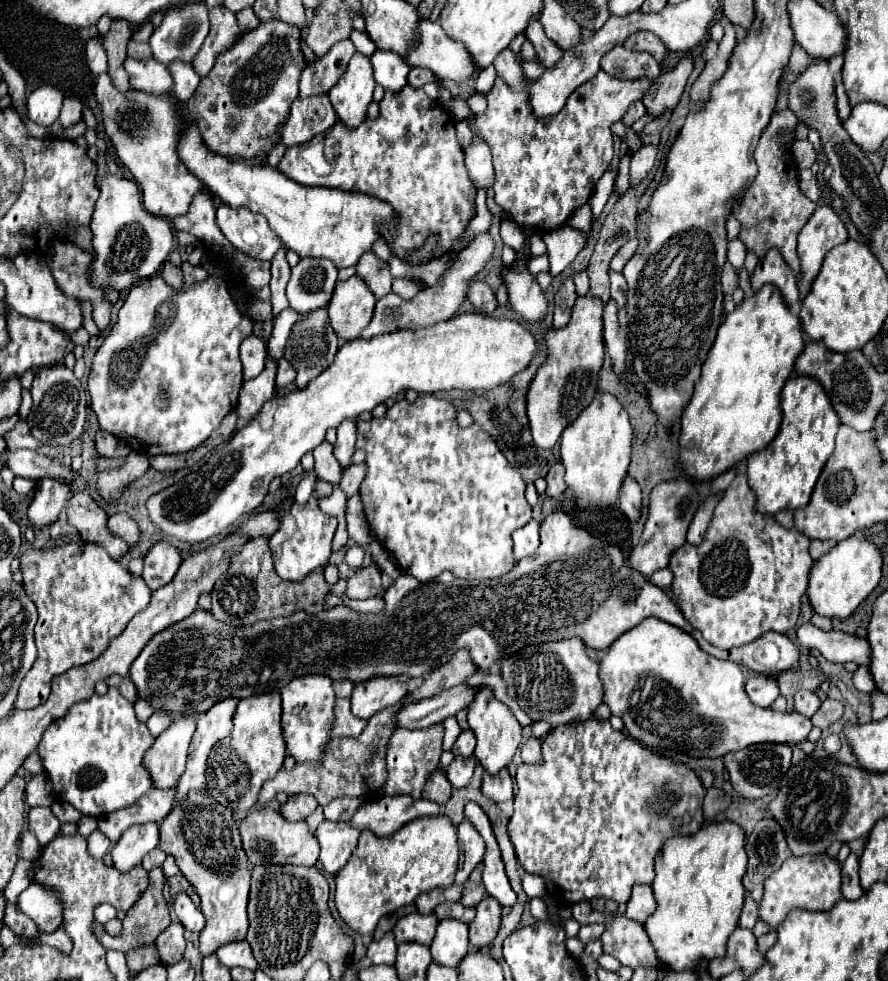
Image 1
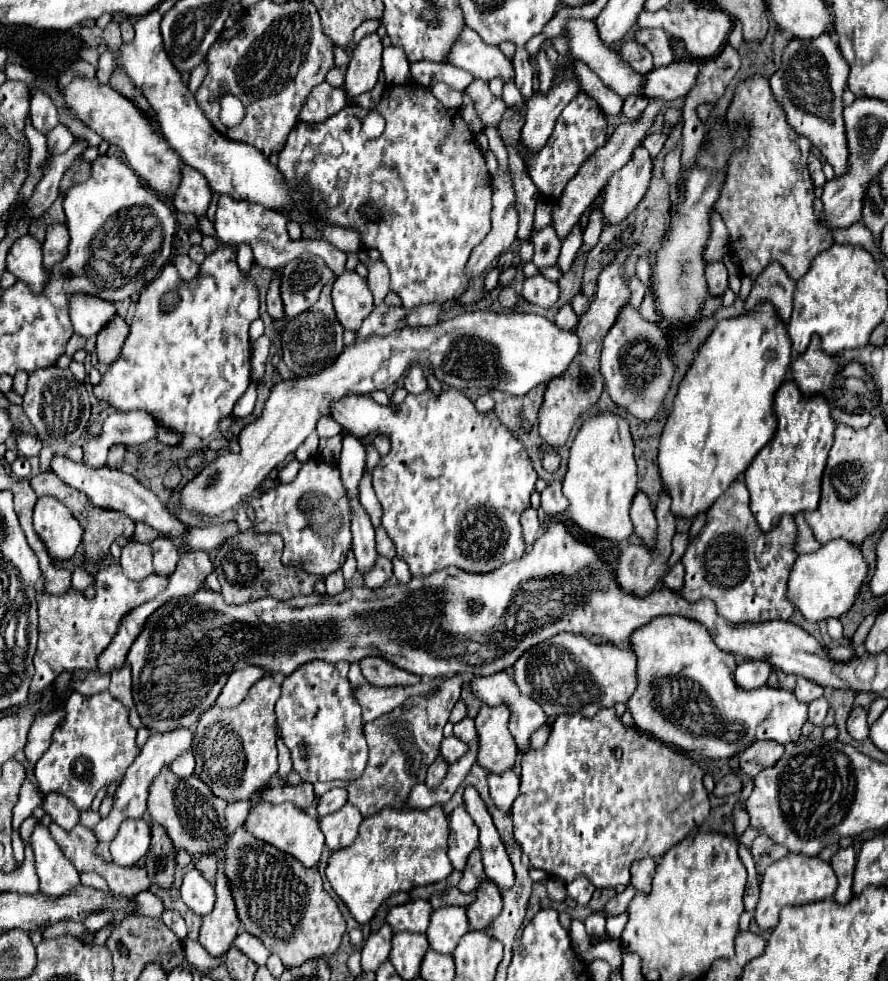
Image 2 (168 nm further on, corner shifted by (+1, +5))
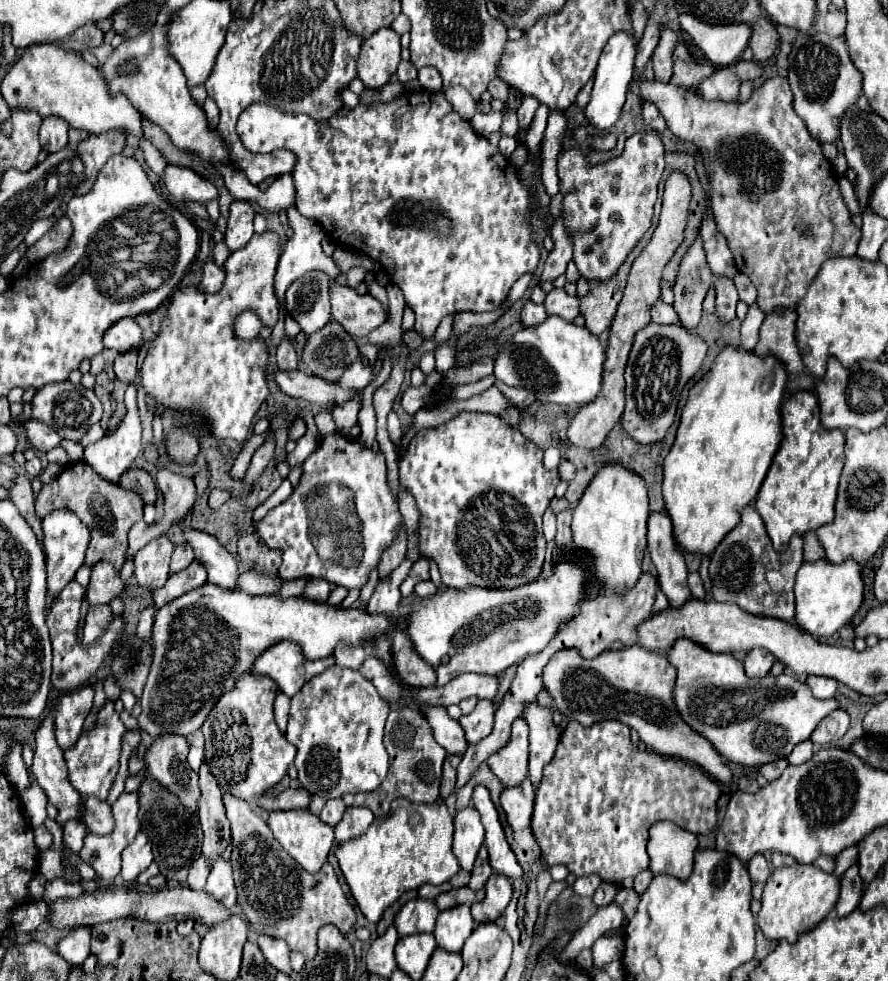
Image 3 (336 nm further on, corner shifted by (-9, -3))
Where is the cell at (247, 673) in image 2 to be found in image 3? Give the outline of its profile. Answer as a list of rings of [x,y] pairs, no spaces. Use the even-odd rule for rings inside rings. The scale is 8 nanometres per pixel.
[[[278,643],[256,659],[252,675],[274,679],[280,685],[280,691],[292,697],[300,691],[306,679],[312,679],[326,667],[334,665],[334,659],[322,659],[320,663],[304,663],[302,659],[304,655],[300,655],[296,643]]]

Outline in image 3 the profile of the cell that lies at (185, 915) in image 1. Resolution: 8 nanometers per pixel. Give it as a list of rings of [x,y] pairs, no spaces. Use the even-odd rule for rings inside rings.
[[[218,859],[212,865],[212,871],[208,875],[204,891],[212,899],[220,901],[226,909],[236,905],[236,885],[234,885],[234,879],[232,879],[232,867],[230,867],[228,861]]]

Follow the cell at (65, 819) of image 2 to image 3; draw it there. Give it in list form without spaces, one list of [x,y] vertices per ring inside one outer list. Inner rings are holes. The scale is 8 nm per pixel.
[[[92,795],[84,797],[84,815],[80,821],[84,823],[88,833],[94,833],[94,835],[108,835],[114,827],[110,805],[104,801],[98,801]]]

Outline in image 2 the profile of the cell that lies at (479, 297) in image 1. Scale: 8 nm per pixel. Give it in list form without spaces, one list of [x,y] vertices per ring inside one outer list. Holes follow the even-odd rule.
[[[502,287],[502,291],[500,291],[500,303],[504,307],[516,307],[520,303],[520,295],[512,287]]]

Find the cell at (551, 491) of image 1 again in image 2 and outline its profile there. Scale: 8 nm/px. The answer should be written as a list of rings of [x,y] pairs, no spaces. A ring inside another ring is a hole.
[[[560,481],[550,483],[542,491],[542,511],[546,515],[558,515],[558,513],[564,513],[566,509],[568,509],[568,499],[562,495]]]

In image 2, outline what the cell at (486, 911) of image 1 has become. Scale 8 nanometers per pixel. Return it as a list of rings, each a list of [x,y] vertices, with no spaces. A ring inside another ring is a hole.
[[[484,879],[478,885],[476,895],[476,901],[470,903],[470,907],[466,907],[466,913],[470,919],[470,929],[484,929],[494,917],[498,917],[502,909],[502,895],[498,885],[490,879]]]

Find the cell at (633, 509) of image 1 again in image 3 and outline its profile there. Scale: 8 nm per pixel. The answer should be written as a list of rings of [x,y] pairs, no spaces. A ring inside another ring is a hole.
[[[654,511],[648,517],[648,551],[658,569],[660,589],[670,599],[672,607],[680,607],[688,595],[686,563],[680,547],[674,541],[672,521],[664,511]]]

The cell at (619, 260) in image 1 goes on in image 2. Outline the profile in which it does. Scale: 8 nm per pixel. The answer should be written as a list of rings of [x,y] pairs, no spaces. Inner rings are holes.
[[[642,257],[640,261],[638,261],[638,267],[636,267],[636,275],[640,277],[640,281],[646,285],[646,287],[650,287],[652,285],[652,271],[650,271],[650,261],[648,261],[648,257]]]

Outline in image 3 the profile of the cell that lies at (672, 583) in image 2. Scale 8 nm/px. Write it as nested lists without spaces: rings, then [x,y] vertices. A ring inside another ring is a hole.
[[[688,573],[688,587],[690,587],[690,593],[694,599],[706,597],[706,591],[704,591],[704,585],[702,585],[702,579],[698,573]]]

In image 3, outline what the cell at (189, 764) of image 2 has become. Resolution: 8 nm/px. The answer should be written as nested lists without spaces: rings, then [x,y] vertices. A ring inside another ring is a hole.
[[[190,747],[190,753],[188,753],[188,763],[192,767],[192,771],[200,771],[200,765],[204,761],[204,747]]]

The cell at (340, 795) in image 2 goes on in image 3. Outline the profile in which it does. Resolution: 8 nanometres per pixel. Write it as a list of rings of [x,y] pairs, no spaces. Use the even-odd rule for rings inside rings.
[[[330,799],[330,801],[324,805],[324,809],[320,811],[320,819],[322,819],[324,823],[328,823],[330,827],[336,827],[338,821],[342,819],[344,811],[346,811],[346,805],[344,805],[342,799]]]

